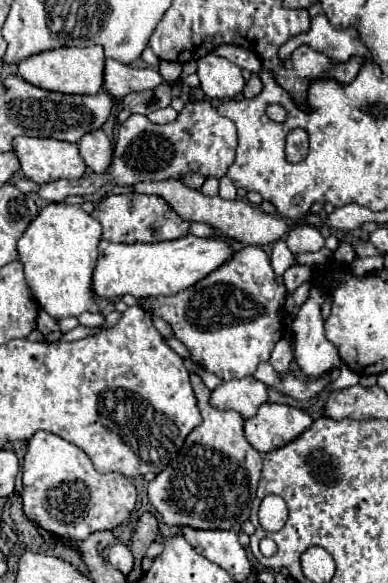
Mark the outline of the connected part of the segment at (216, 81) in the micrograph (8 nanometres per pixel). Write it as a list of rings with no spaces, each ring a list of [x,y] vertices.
[[[208,53],[198,61],[200,87],[210,99],[234,99],[242,93],[242,69],[224,57]]]

